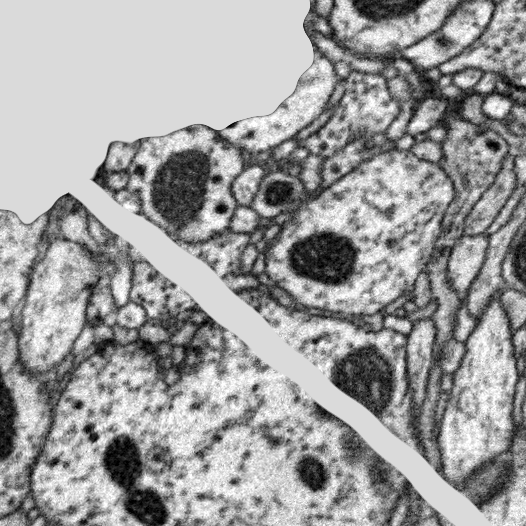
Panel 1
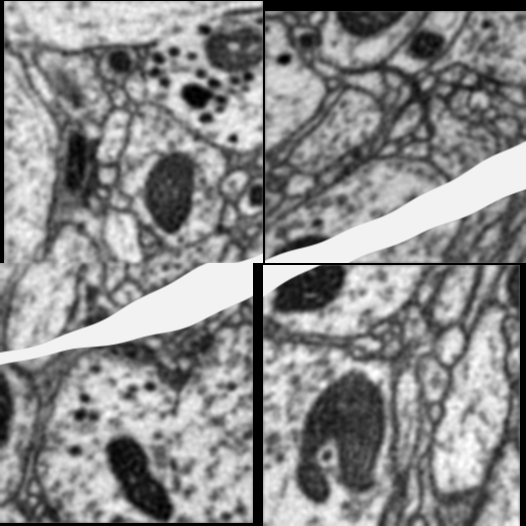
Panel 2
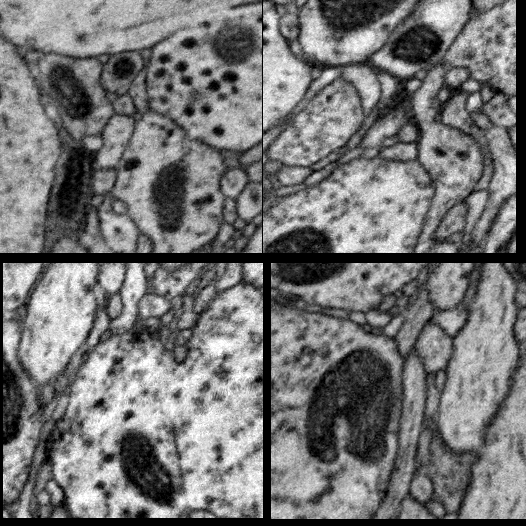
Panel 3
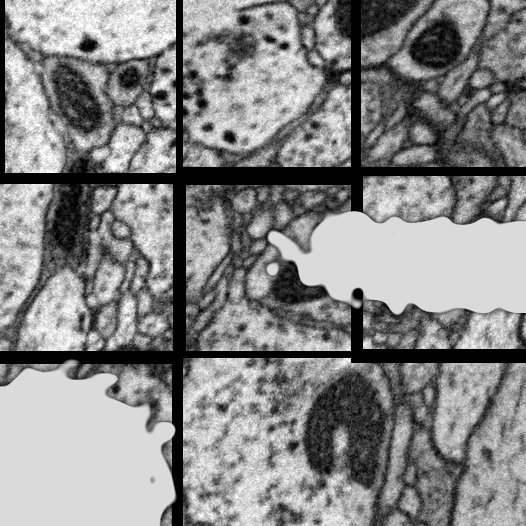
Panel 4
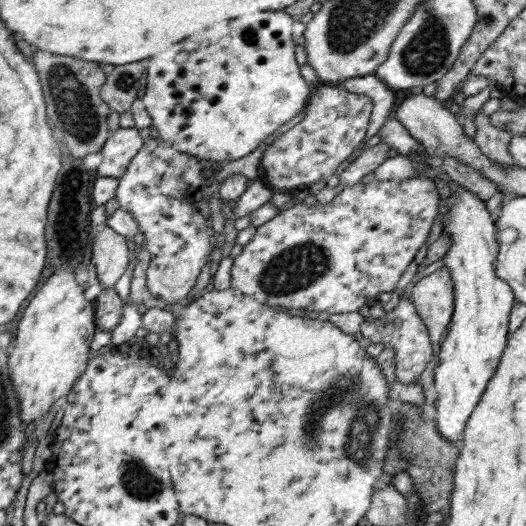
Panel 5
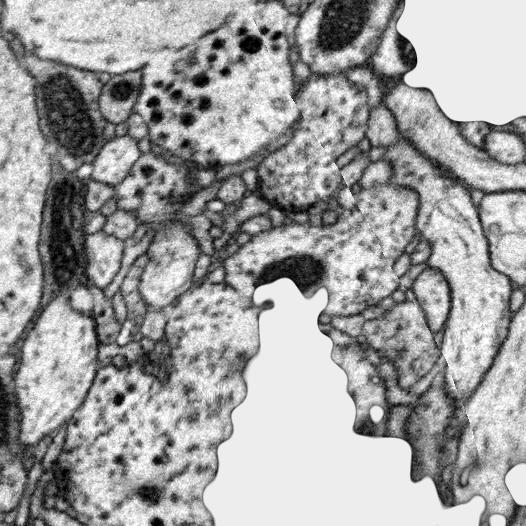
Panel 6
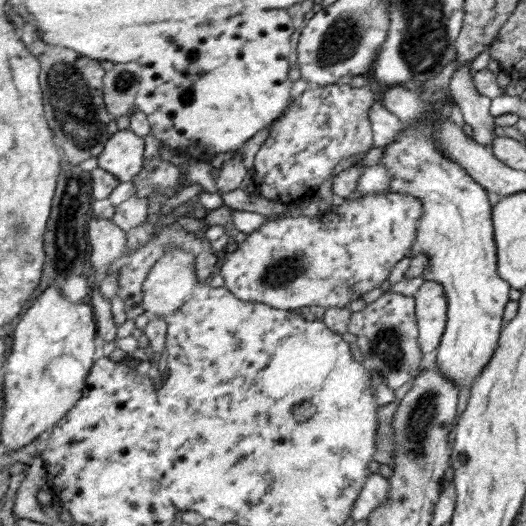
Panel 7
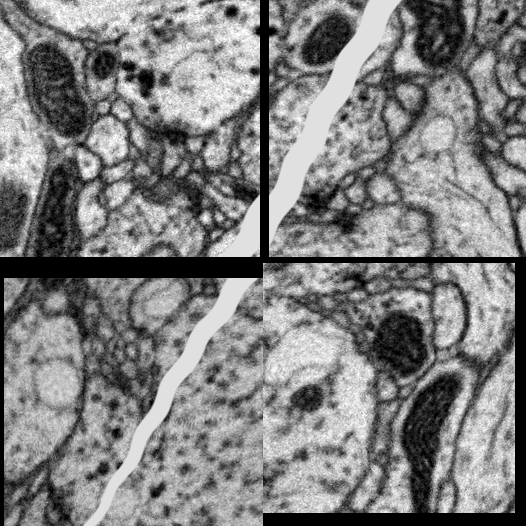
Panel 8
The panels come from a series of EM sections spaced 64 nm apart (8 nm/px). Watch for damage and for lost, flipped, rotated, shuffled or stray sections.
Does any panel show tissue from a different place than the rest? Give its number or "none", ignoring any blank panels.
none

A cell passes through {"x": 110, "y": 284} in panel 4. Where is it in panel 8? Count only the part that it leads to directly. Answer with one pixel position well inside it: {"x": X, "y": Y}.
{"x": 91, "y": 217}

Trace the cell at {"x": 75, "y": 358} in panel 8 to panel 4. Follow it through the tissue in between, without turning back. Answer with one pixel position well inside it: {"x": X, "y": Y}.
{"x": 52, "y": 337}

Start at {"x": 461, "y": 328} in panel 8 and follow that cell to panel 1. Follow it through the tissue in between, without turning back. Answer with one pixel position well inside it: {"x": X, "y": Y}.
{"x": 469, "y": 254}

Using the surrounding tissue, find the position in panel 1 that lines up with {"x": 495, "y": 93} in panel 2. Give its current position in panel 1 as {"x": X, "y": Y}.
{"x": 512, "y": 100}

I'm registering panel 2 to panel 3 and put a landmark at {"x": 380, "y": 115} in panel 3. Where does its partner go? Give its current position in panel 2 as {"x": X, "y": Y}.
{"x": 391, "y": 119}

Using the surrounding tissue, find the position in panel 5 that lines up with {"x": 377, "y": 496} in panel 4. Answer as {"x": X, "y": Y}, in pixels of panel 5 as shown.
{"x": 378, "y": 484}

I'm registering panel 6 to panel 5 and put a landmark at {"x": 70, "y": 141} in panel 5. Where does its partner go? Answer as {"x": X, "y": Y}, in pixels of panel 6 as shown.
{"x": 63, "y": 151}

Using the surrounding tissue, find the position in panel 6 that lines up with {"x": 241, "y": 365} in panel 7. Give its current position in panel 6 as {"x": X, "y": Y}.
{"x": 239, "y": 360}

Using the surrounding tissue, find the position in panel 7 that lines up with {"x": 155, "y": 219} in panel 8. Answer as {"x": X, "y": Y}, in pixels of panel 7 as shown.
{"x": 167, "y": 236}

